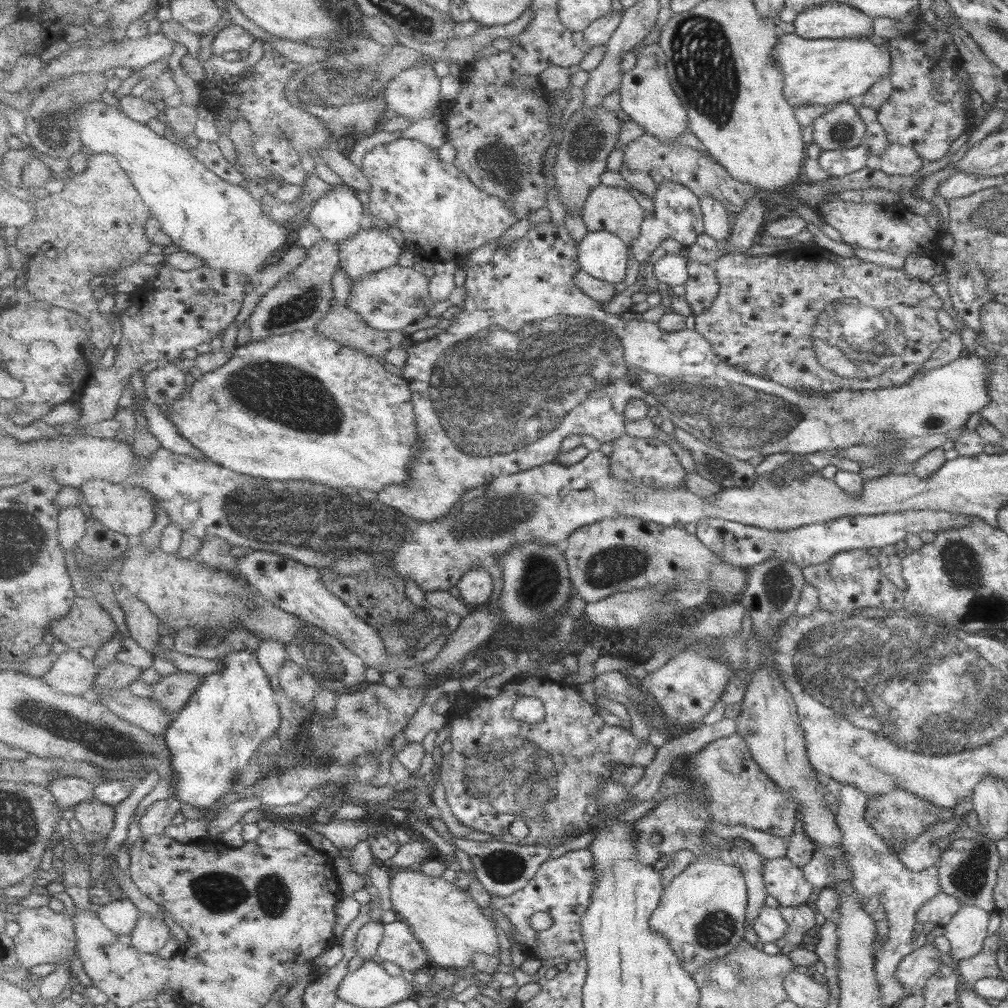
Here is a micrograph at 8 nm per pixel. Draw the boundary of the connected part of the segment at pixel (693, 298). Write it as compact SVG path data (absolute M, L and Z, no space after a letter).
M687 260L690 280L685 285L685 297L690 306L691 314L699 314L709 308L711 301L718 293L718 280L714 271L705 264Z

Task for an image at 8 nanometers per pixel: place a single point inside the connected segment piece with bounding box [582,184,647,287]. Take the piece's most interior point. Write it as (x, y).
(609, 208)

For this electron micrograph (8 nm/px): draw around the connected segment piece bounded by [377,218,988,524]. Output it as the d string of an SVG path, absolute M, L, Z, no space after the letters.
M549 218L536 227L530 227L527 234L516 241L511 241L504 246L498 247L492 259L480 266L470 266L466 271L464 288L466 296L463 307L450 325L439 331L434 337L421 342L414 342L406 348L407 358L401 371L402 378L406 378L413 394L414 411L418 422L418 434L423 442L420 446L417 458L409 463L411 469L411 482L405 486L387 486L383 492L379 492L377 499L386 506L399 510L403 515L409 515L421 524L431 524L435 520L441 520L451 514L451 511L464 499L464 495L483 486L485 482L491 483L503 474L515 474L525 472L543 466L545 463L553 463L561 453L561 446L565 438L572 434L594 437L599 443L611 443L621 438L626 433L626 406L634 398L642 398L649 406L656 407L663 418L668 418L675 428L690 431L691 436L704 442L707 446L719 449L726 455L741 461L748 461L759 455L775 454L776 452L790 452L795 455L811 454L820 450L843 449L849 445L859 445L860 442L887 439L884 434L902 434L905 440L913 436L925 436L926 434L941 434L964 426L969 414L979 412L988 403L986 391L986 360L973 354L966 357L957 356L955 360L945 363L943 366L930 368L920 375L913 375L905 384L876 388L875 390L834 390L829 394L822 395L809 389L788 389L771 379L760 377L742 371L735 365L730 365L720 359L711 343L695 329L683 329L678 331L663 330L658 323L647 321L625 321L621 315L611 314L603 310L600 302L591 295L585 294L574 281L575 275L582 270L582 262L579 260L580 243L567 230L565 224L559 225Z

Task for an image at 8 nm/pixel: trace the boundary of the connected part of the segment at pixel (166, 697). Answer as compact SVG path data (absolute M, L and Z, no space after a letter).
M177 670L153 684L151 698L164 706L168 713L178 714L188 705L203 681L201 675Z

